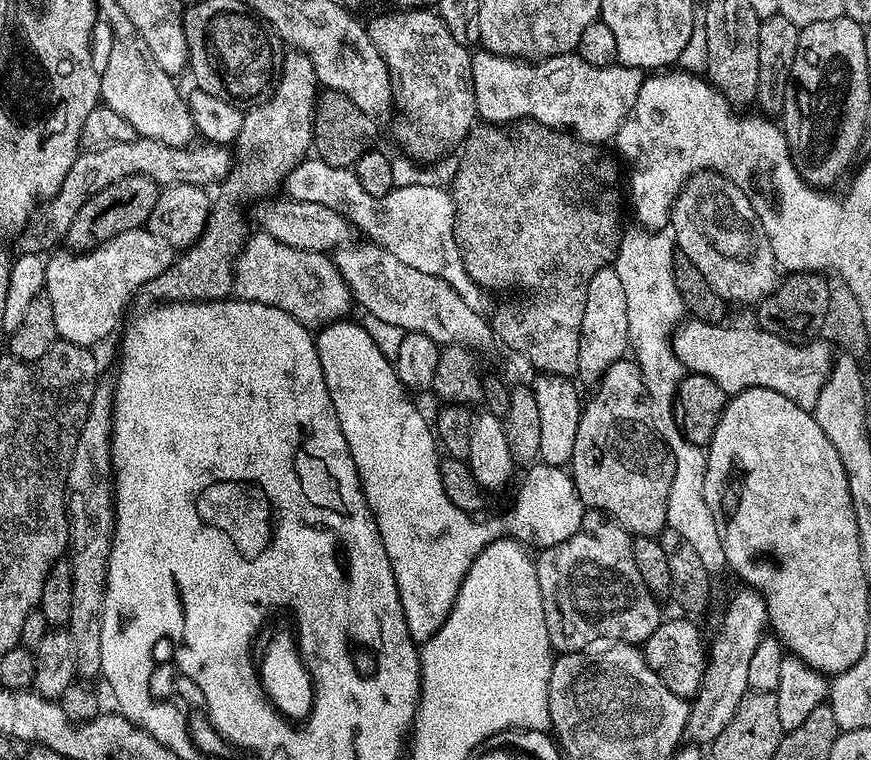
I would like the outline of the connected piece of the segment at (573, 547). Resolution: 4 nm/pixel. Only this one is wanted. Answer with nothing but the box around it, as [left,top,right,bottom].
[535,514,662,653]

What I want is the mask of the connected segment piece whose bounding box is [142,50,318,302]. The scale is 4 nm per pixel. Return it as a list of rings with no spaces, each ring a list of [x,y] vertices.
[[[288,50],[288,53],[283,53],[282,59],[278,64],[278,79],[273,87],[272,92],[268,96],[267,100],[261,102],[261,104],[251,105],[244,112],[244,121],[242,122],[241,133],[238,134],[235,147],[240,147],[240,153],[237,151],[234,156],[234,163],[232,165],[231,170],[228,171],[228,177],[222,182],[222,189],[224,188],[224,196],[228,200],[220,200],[215,201],[214,207],[209,211],[208,214],[208,224],[204,228],[204,232],[201,234],[199,240],[196,241],[195,244],[192,245],[191,248],[185,248],[183,251],[179,253],[180,256],[177,258],[169,259],[168,264],[165,268],[161,268],[160,273],[152,279],[149,284],[145,284],[142,292],[143,295],[149,296],[149,301],[152,302],[171,302],[173,300],[227,300],[229,297],[233,295],[234,289],[232,286],[232,282],[234,280],[234,262],[240,257],[241,252],[244,251],[244,245],[248,242],[248,237],[250,235],[250,229],[248,229],[248,224],[244,221],[244,216],[240,213],[240,203],[243,200],[256,200],[255,202],[263,201],[265,198],[271,197],[273,195],[272,192],[275,188],[279,189],[281,185],[283,185],[285,178],[290,174],[290,170],[294,170],[297,164],[300,163],[301,160],[305,159],[309,155],[310,149],[313,147],[314,141],[312,138],[312,120],[316,117],[316,105],[318,103],[318,91],[316,92],[316,88],[318,89],[318,81],[316,79],[316,74],[314,72],[314,62],[310,62],[310,58],[306,54],[302,54],[301,52],[295,50]]]

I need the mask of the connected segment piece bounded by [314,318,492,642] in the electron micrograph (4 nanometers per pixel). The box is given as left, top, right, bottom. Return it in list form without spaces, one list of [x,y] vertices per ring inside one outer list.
[[[352,318],[335,320],[332,324],[323,325],[314,339],[322,362],[322,374],[326,378],[326,390],[330,390],[334,414],[338,414],[338,426],[342,426],[342,438],[346,438],[347,451],[354,458],[364,497],[376,519],[378,534],[382,534],[382,546],[386,546],[386,554],[394,570],[394,582],[398,586],[406,626],[413,640],[429,640],[442,622],[446,622],[472,559],[492,539],[485,528],[476,525],[469,513],[454,506],[446,494],[440,473],[442,456],[433,425],[429,417],[427,420],[416,409],[409,389],[398,378],[395,363],[382,354],[363,323],[356,321],[355,324]]]

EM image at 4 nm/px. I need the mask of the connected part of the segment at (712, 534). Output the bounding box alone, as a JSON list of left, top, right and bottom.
[614,226,725,574]

